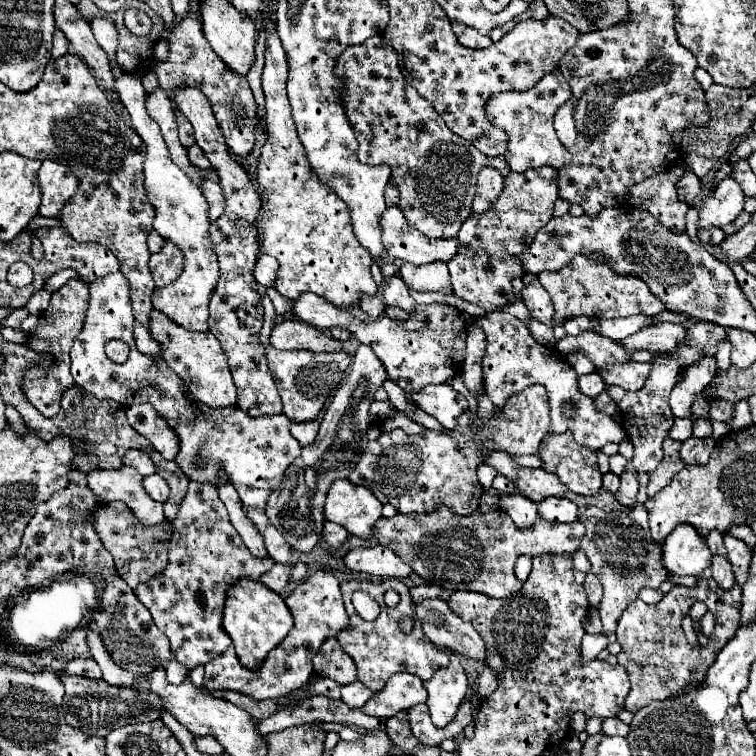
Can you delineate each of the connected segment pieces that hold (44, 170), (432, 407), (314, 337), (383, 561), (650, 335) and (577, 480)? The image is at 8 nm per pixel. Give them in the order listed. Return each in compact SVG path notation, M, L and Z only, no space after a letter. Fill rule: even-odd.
M46 159L38 171L38 181L42 187L42 205L38 215L60 217L64 205L78 191L78 177L70 167Z
M430 385L424 387L414 401L420 409L434 415L446 429L454 429L464 411L468 411L468 399L452 389L450 385Z
M298 319L278 321L270 335L270 345L276 349L310 349L310 351L338 351L342 343L336 341L330 329L316 329Z
M374 545L374 547L354 547L344 557L344 563L350 571L362 571L376 577L396 577L406 579L412 575L412 567L404 563L390 547Z
M658 323L652 327L646 327L642 331L638 331L632 337L626 337L624 343L626 347L630 347L630 353L634 353L636 349L648 349L648 351L676 351L678 345L682 345L686 341L686 331L688 327L684 325L676 325L676 323Z
M570 433L546 435L538 455L544 461L544 469L556 473L570 491L578 495L594 495L602 489L596 451L574 443Z

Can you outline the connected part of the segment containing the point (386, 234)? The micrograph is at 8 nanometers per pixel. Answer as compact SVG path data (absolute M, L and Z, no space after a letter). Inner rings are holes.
M386 207L380 215L382 243L386 253L394 259L410 261L414 265L426 265L432 261L452 259L458 239L430 239L418 229L410 227L398 207Z

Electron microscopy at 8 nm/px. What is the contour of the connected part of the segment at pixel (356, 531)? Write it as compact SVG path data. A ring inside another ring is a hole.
M338 479L328 491L324 515L328 521L342 523L352 535L360 539L372 539L376 533L376 521L382 519L382 503L368 487L354 487L348 479Z

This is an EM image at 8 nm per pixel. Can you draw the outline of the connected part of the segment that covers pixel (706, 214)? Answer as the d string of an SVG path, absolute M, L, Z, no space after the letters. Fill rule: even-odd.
M734 177L722 179L714 193L704 199L698 227L724 227L732 223L744 211L744 199L746 195Z

